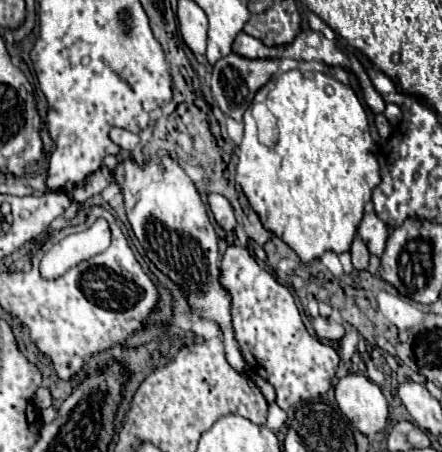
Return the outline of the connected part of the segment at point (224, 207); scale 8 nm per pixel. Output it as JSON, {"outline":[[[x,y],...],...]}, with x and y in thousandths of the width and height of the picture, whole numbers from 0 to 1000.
{"outline":[[[473,427],[473,462],[491,489],[495,502],[505,502],[509,511],[527,511],[532,507],[532,476],[527,476],[527,458],[523,449],[491,427]]]}

